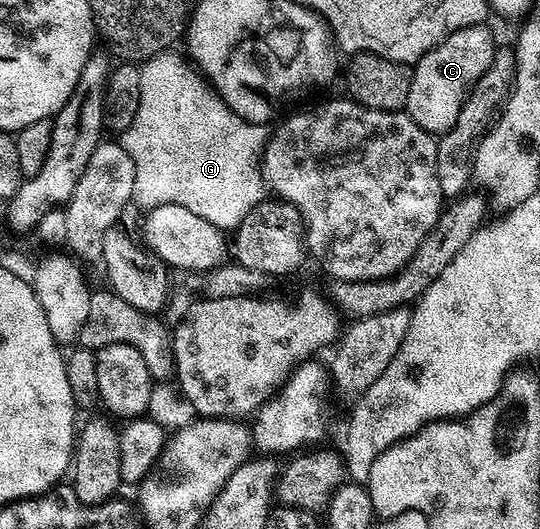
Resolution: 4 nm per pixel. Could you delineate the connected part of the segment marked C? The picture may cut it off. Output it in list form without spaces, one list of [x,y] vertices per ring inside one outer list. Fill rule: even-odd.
[[[478,23],[465,29],[457,29],[445,41],[441,41],[425,57],[414,64],[411,76],[413,85],[409,85],[406,113],[421,129],[432,135],[442,136],[444,131],[455,126],[457,117],[467,100],[467,94],[477,85],[477,81],[493,65],[493,57],[497,50],[495,35],[487,25]]]

